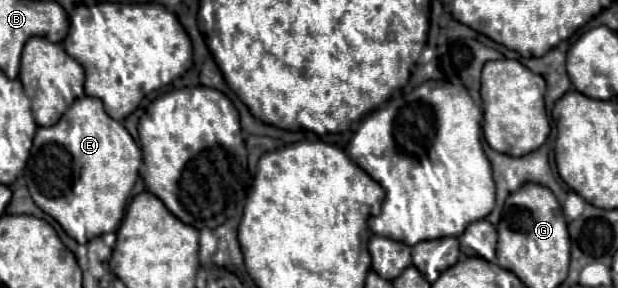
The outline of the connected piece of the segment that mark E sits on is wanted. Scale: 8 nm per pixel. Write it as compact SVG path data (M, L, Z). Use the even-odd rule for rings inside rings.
M81 97L65 111L65 115L55 125L37 129L23 177L37 207L51 215L71 239L75 239L77 243L87 243L93 237L117 231L125 213L127 197L137 181L139 167L141 149L137 147L129 131L123 127L123 123L111 119L105 113L101 99Z

